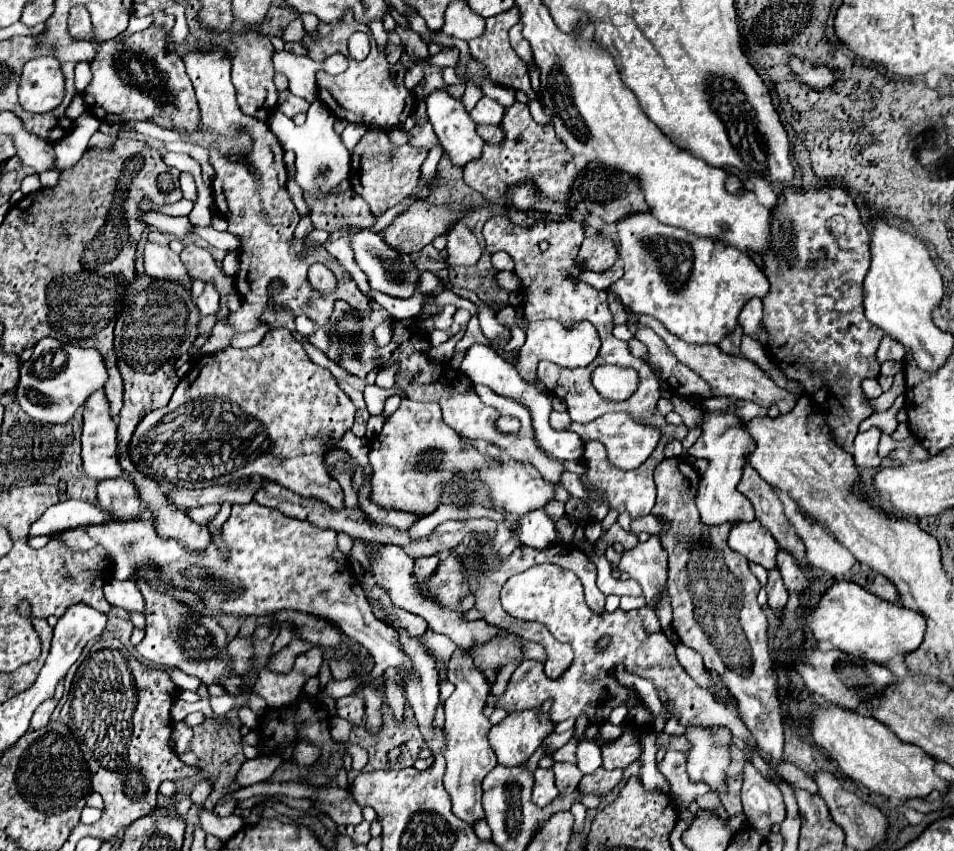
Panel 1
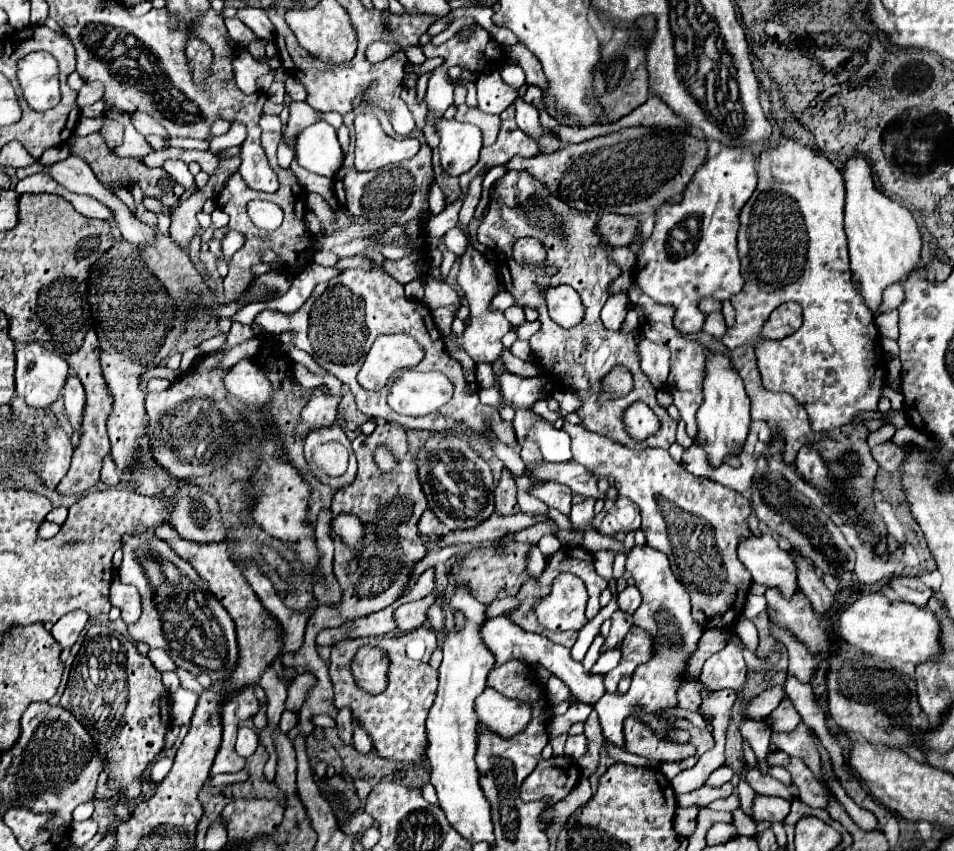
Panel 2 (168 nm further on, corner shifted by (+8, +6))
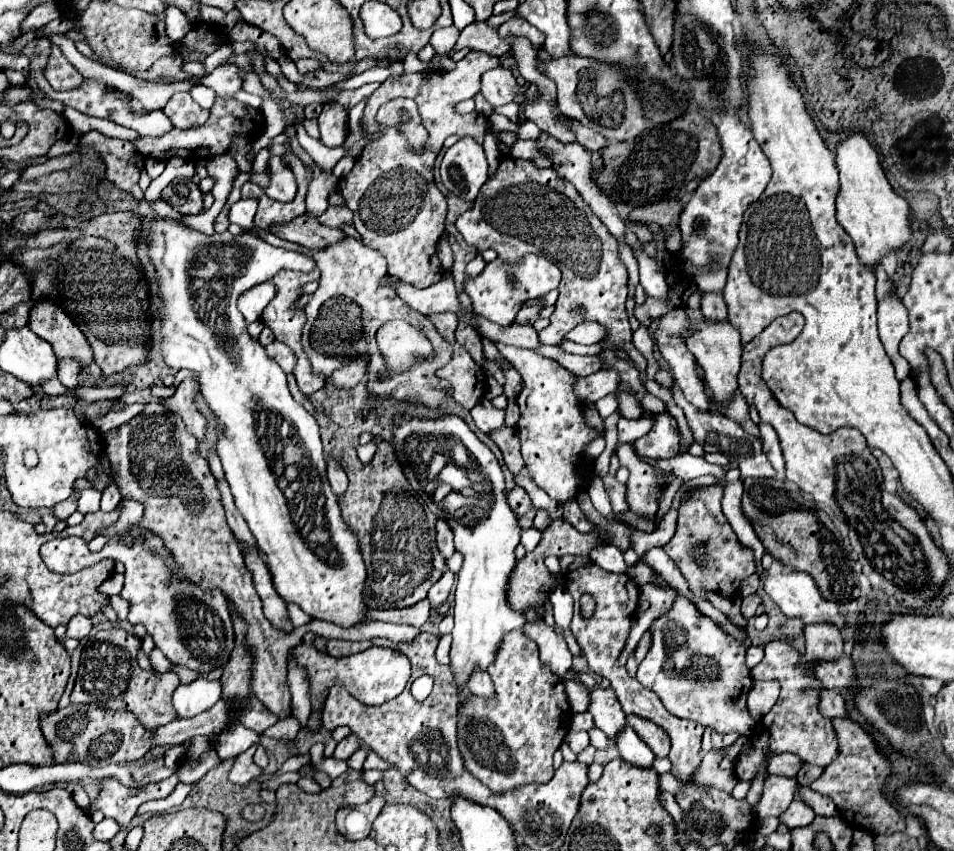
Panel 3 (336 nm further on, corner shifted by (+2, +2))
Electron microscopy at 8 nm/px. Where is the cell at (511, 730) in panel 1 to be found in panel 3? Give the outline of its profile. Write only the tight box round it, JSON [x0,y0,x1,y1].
[467,669,493,697]

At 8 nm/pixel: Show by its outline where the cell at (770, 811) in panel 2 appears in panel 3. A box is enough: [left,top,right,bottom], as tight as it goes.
[779,801,815,829]

